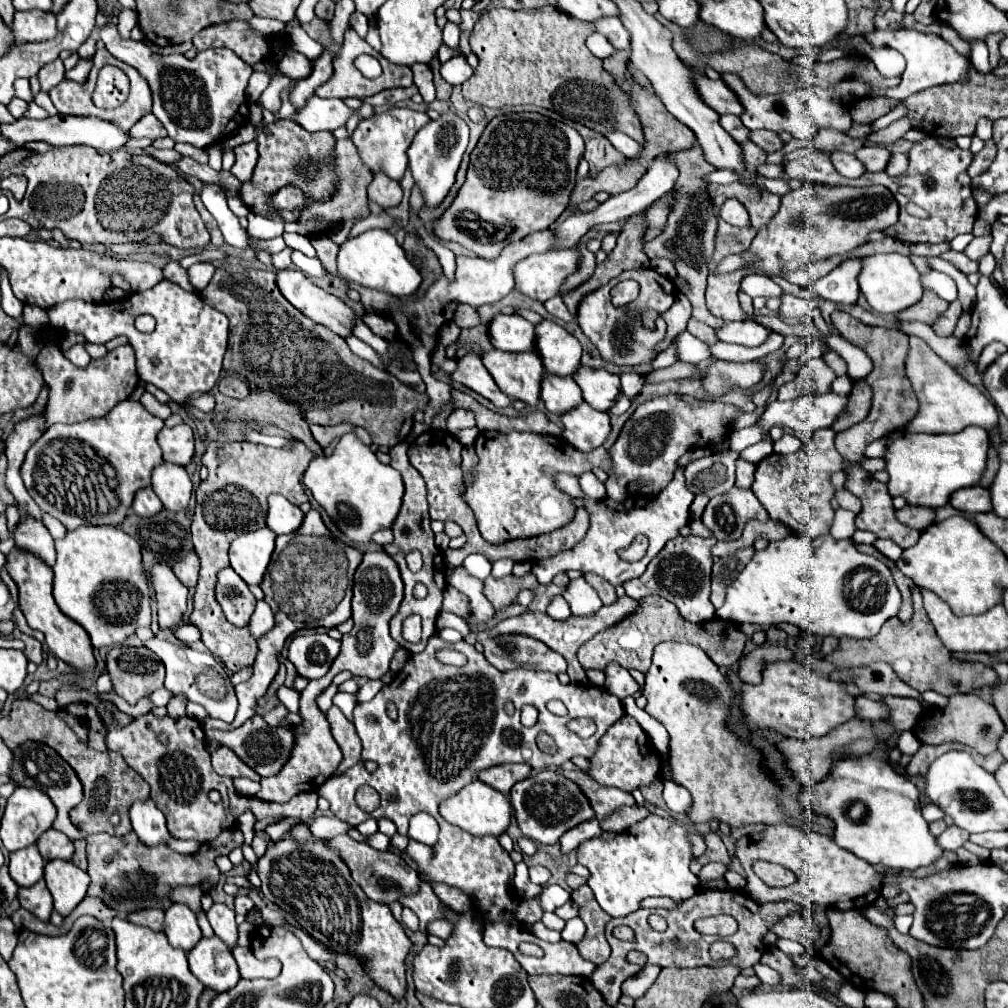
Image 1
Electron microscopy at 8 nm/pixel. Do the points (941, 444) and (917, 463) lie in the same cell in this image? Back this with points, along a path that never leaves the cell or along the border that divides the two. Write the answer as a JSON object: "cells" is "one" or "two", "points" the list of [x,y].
{"cells":"one","points":[[929,454]]}

